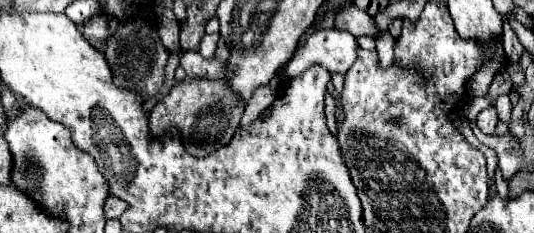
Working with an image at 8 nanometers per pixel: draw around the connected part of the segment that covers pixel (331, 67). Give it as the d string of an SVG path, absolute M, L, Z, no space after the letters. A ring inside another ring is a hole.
M316 30L310 34L310 38L302 44L298 44L298 50L294 58L286 64L288 76L302 74L308 66L320 64L328 68L328 72L336 72L346 76L346 70L356 62L358 58L358 40L346 32L346 30Z

